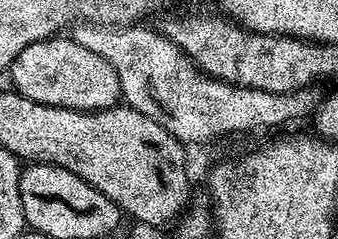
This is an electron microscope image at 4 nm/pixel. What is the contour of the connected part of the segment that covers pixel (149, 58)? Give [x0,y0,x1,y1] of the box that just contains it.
[72,21,320,145]

